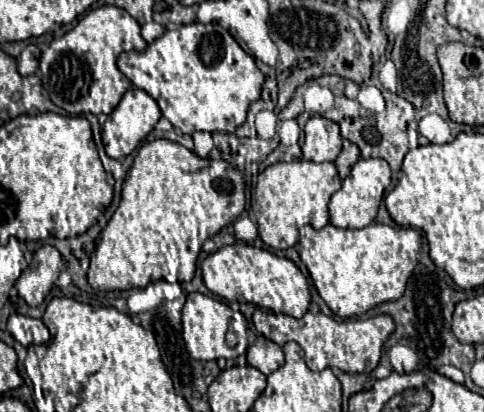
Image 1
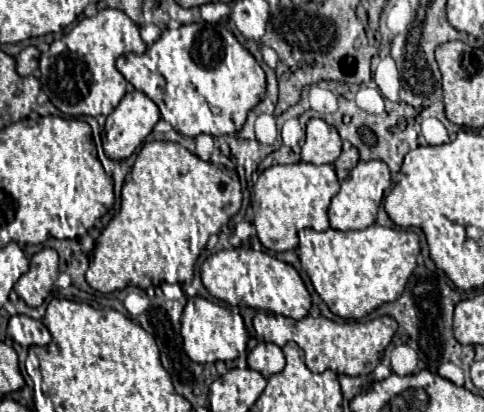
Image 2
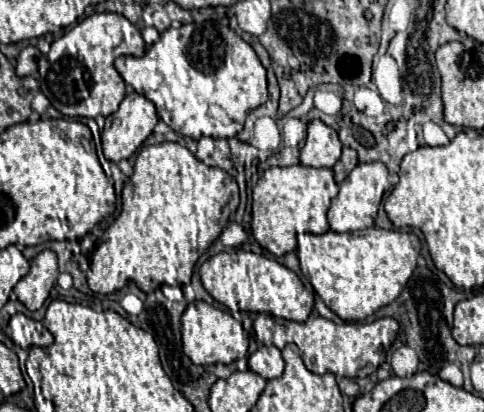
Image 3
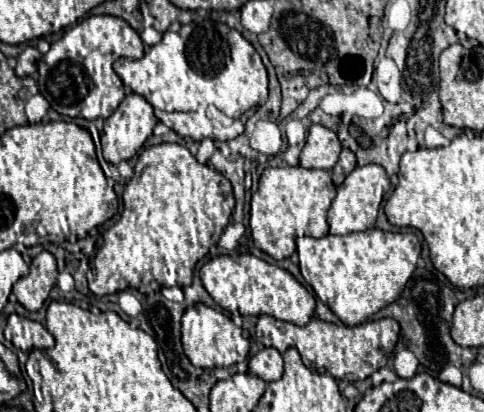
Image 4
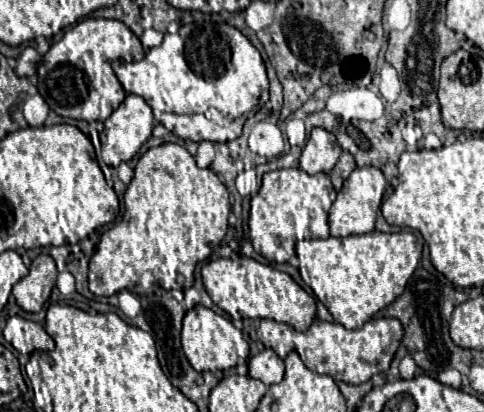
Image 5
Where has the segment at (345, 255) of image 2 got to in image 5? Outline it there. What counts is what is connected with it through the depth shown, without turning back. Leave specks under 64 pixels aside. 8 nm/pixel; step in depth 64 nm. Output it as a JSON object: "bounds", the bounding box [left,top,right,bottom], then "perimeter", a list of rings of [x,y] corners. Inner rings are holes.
{"bounds":[296,232,422,328],"perimeter":[[[412,232],[352,234],[346,238],[300,240],[296,242],[302,280],[310,280],[316,298],[330,310],[336,322],[346,328],[362,328],[378,310],[392,304],[414,274],[422,244]]]}

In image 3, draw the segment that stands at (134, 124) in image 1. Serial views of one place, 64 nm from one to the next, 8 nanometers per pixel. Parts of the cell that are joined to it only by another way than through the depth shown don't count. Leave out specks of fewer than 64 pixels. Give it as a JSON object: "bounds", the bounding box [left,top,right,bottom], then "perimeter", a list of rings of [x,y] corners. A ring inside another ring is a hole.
{"bounds":[101,92,156,162],"perimeter":[[[138,92],[126,94],[120,102],[120,108],[105,118],[105,126],[101,131],[104,156],[110,162],[130,158],[152,134],[156,122],[156,108],[146,96]]]}

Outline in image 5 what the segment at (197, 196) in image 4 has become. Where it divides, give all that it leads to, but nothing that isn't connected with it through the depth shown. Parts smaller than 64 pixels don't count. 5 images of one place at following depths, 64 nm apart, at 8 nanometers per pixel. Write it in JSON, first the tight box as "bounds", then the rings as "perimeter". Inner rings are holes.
{"bounds":[88,144,230,296],"perimeter":[[[160,144],[140,156],[134,178],[124,194],[124,214],[118,224],[102,234],[102,240],[90,258],[88,282],[96,296],[112,296],[120,290],[142,292],[140,276],[152,272],[156,284],[164,290],[186,290],[194,282],[194,268],[212,254],[212,248],[222,242],[228,230],[230,194],[218,174],[210,168],[198,168],[190,152],[180,144]]]}

